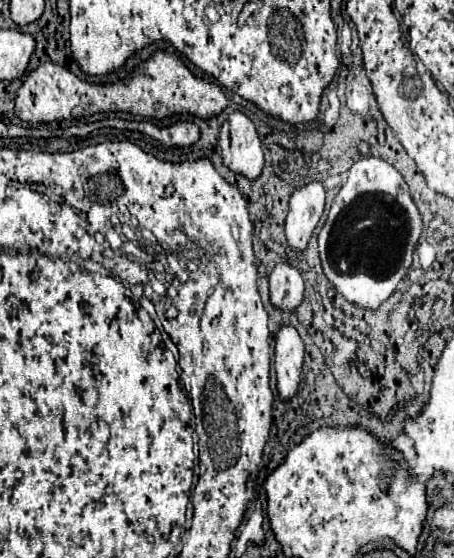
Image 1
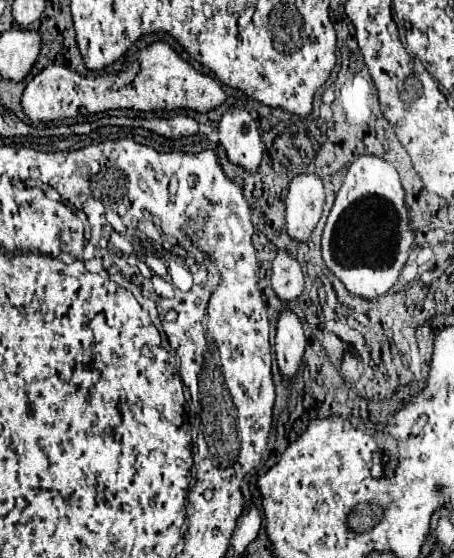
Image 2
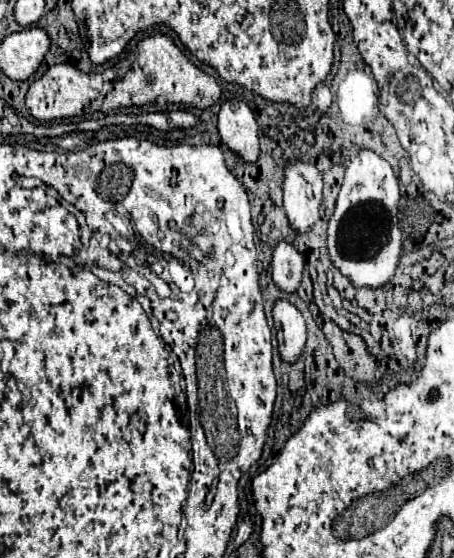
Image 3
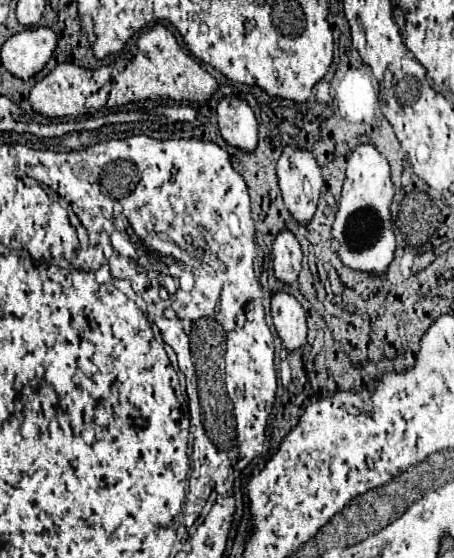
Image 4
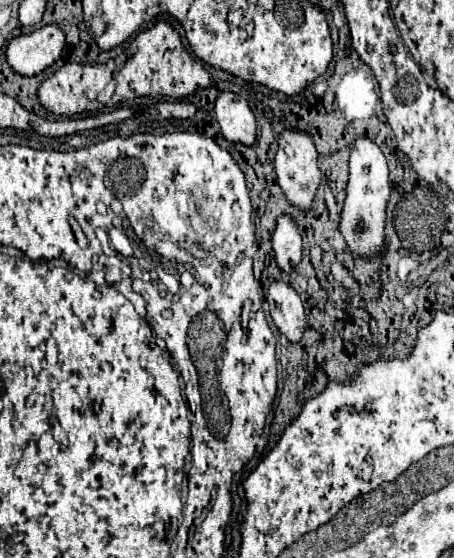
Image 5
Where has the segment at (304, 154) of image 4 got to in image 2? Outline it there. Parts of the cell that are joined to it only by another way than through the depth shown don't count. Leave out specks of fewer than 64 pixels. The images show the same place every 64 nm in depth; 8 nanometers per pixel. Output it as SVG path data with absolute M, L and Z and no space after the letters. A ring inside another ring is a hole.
M312 172L294 176L290 180L284 204L288 234L298 242L308 240L310 232L316 228L320 220L324 206L322 178Z

